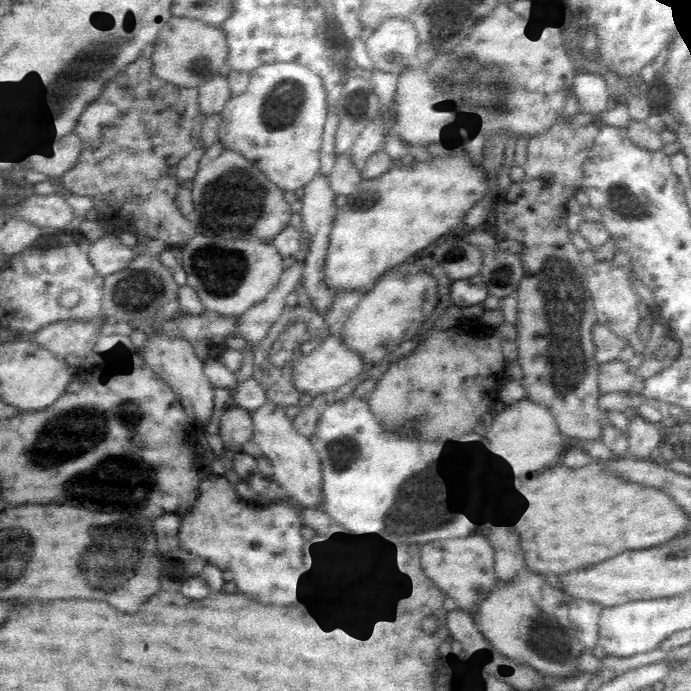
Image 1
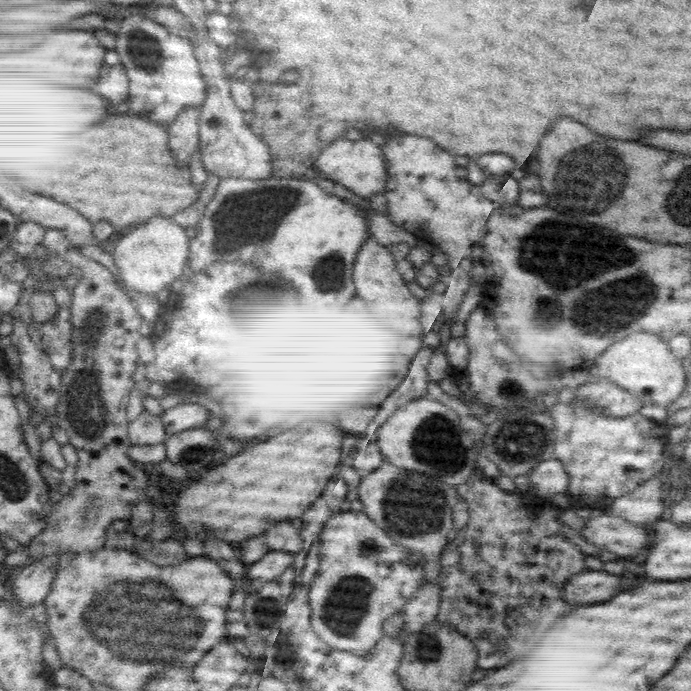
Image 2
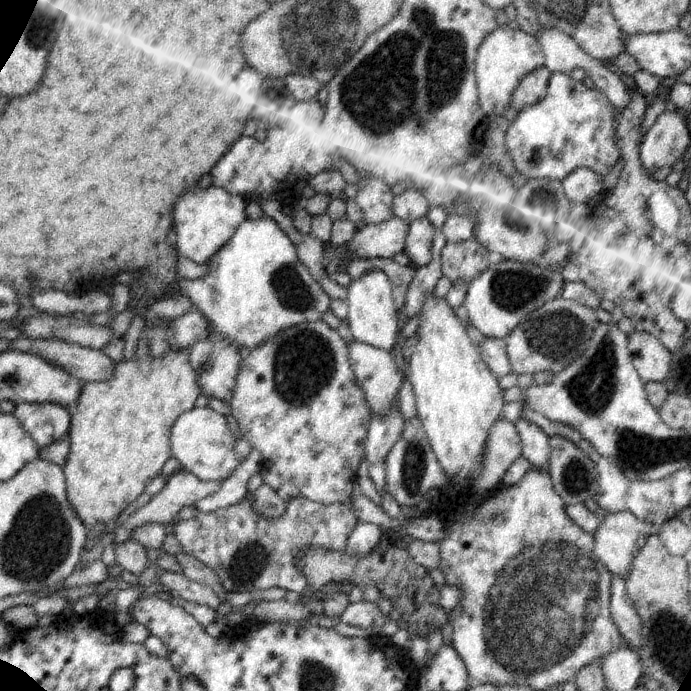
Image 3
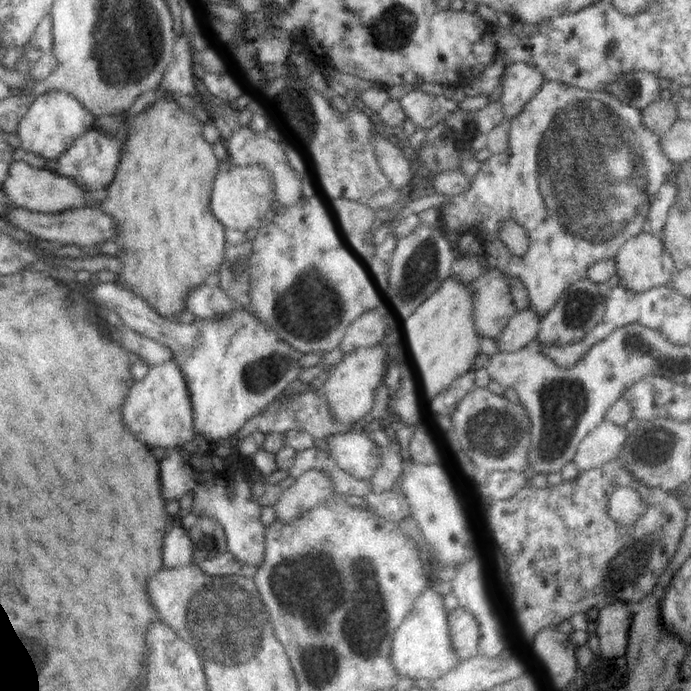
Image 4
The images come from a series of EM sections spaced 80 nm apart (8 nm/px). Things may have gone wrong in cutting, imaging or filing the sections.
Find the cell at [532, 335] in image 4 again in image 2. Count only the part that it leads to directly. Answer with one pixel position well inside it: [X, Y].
[273, 563]

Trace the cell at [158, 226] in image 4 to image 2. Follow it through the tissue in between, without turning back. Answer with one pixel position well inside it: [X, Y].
[119, 169]

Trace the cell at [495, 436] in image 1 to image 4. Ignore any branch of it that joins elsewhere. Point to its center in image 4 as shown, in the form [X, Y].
[239, 197]

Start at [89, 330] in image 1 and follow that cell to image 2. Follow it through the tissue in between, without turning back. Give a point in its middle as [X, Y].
[612, 400]

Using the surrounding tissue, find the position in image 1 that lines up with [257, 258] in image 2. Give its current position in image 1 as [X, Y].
[415, 461]

